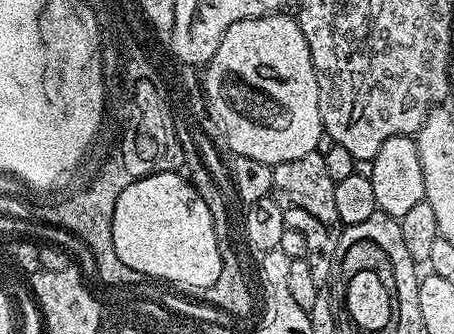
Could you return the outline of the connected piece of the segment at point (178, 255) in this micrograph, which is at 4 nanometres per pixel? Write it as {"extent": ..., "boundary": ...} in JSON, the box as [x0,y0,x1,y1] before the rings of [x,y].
{"extent":[113,172,219,287],"boundary":[[[180,172],[156,173],[124,189],[115,203],[113,239],[119,259],[147,276],[159,278],[167,275],[169,280],[189,281],[190,285],[196,287],[210,287],[219,277],[219,243],[216,241],[213,216],[195,187]]]}

